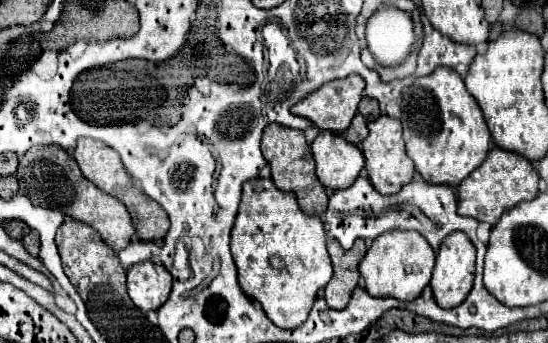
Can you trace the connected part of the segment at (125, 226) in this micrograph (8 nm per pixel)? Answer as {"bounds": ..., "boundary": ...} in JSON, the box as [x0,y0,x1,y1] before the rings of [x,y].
{"bounds":[16,145,134,251],"boundary":[[[42,145],[28,149],[20,159],[16,179],[20,183],[20,191],[26,197],[30,197],[34,205],[58,209],[76,221],[88,223],[100,233],[102,241],[106,241],[106,245],[110,245],[114,251],[120,251],[130,243],[134,227],[126,207],[112,195],[98,189],[92,181],[88,181],[78,169],[76,161],[62,147]]]}

